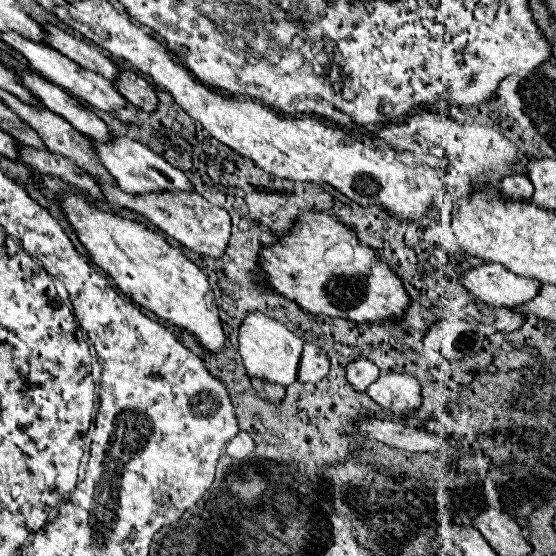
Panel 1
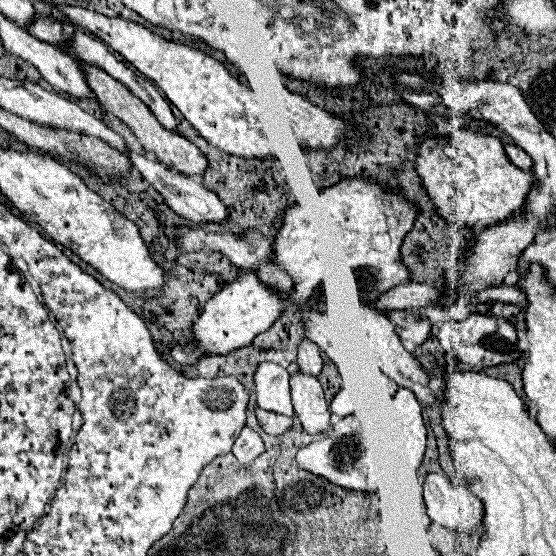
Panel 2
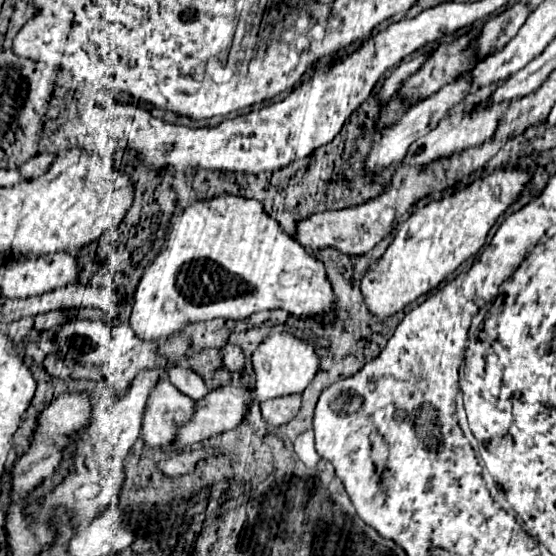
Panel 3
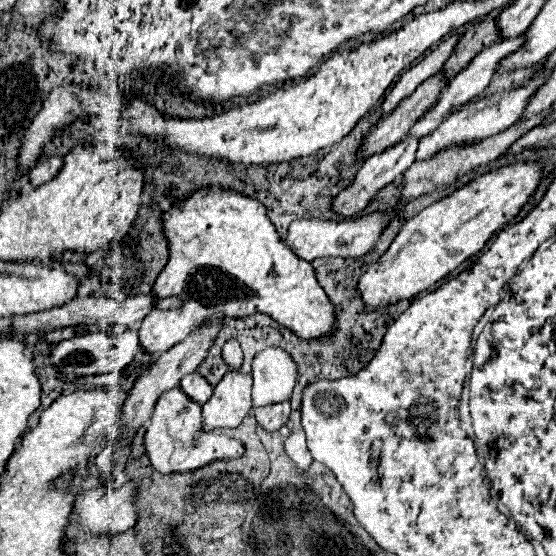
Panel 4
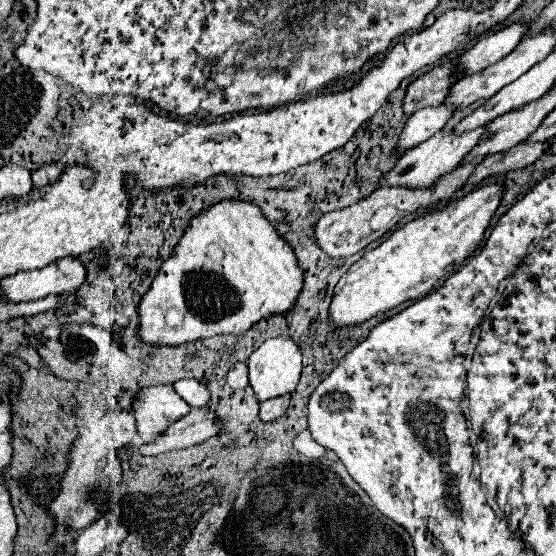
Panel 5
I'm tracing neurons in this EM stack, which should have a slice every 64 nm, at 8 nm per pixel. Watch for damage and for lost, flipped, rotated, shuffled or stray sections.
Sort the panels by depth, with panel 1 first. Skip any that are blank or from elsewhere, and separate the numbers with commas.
1, 5, 3, 4, 2

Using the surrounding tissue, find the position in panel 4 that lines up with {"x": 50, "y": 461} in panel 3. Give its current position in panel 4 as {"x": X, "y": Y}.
{"x": 51, "y": 456}

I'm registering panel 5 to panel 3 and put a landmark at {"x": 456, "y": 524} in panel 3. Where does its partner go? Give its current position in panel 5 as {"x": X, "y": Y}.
{"x": 453, "y": 522}

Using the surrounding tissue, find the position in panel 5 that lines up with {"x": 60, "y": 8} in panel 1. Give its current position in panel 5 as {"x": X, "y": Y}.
{"x": 491, "y": 21}

